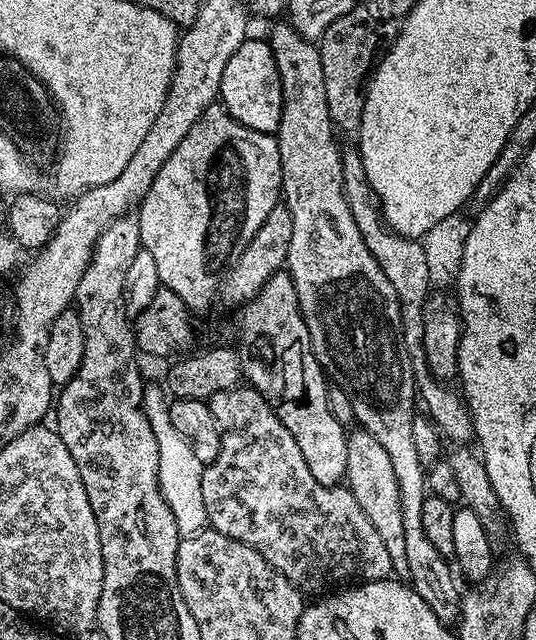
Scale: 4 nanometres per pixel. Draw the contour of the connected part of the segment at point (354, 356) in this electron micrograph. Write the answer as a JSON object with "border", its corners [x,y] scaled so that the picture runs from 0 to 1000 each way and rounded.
{"border":[[[519,31],[506,41],[511,42],[504,47],[500,64],[515,94],[515,113],[522,113],[526,139],[526,180],[515,211],[522,231],[526,309],[530,320],[545,331],[545,381],[537,381],[532,420],[552,450],[556,480],[575,513],[578,542],[590,563],[610,592],[634,605],[649,625],[657,625],[662,661],[701,681],[731,719],[739,756],[746,756],[746,806],[754,806],[754,869],[761,875],[763,914],[772,917],[784,938],[791,938],[791,944],[799,944],[799,950],[806,950],[806,956],[813,956],[825,972],[847,975],[854,970],[854,953],[862,948],[862,928],[847,905],[849,892],[834,867],[813,863],[810,852],[799,845],[791,817],[784,814],[784,800],[791,795],[799,767],[795,734],[784,725],[784,713],[776,713],[776,698],[769,689],[776,605],[772,583],[765,578],[765,558],[761,550],[754,550],[746,475],[739,469],[739,456],[731,456],[731,444],[724,444],[724,431],[716,431],[716,425],[709,425],[709,413],[694,406],[694,394],[687,394],[679,373],[672,370],[672,356],[664,356],[664,344],[657,344],[657,331],[649,331],[649,313],[642,313],[638,234],[623,217],[627,198],[612,175],[604,105],[597,100],[593,73],[580,61],[560,56],[560,50],[552,50],[539,33]]]}

